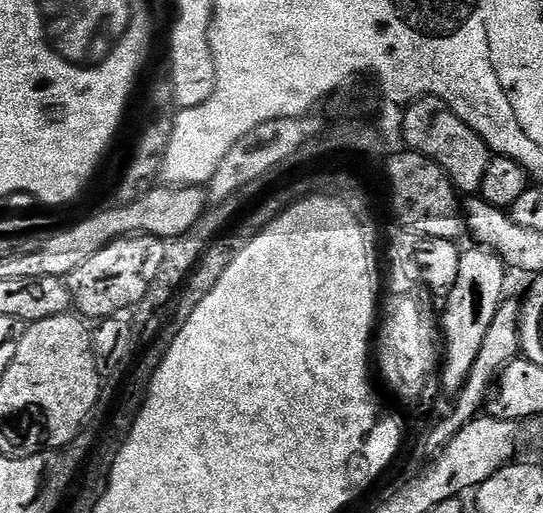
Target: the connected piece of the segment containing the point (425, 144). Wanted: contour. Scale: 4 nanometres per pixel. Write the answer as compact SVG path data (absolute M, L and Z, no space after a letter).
M423 97L414 100L405 108L402 115L402 135L406 138L405 146L412 151L419 151L424 157L436 161L444 173L453 181L462 193L478 193L482 190L484 169L492 154L490 146L469 127L444 101Z

